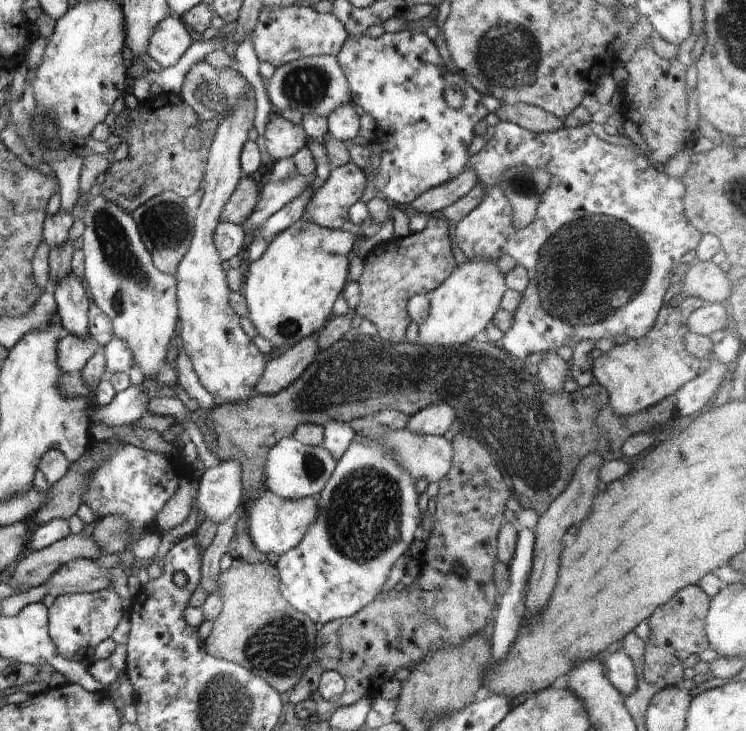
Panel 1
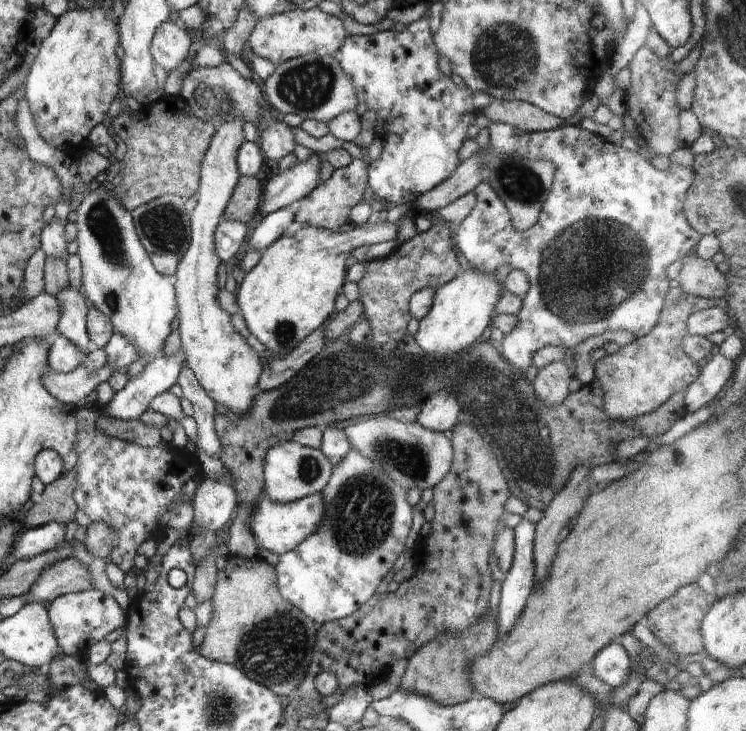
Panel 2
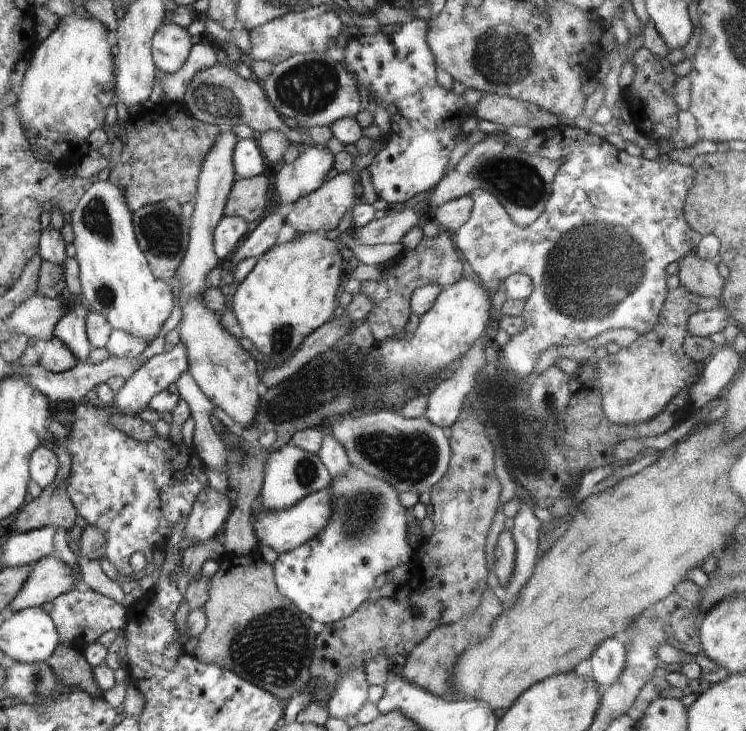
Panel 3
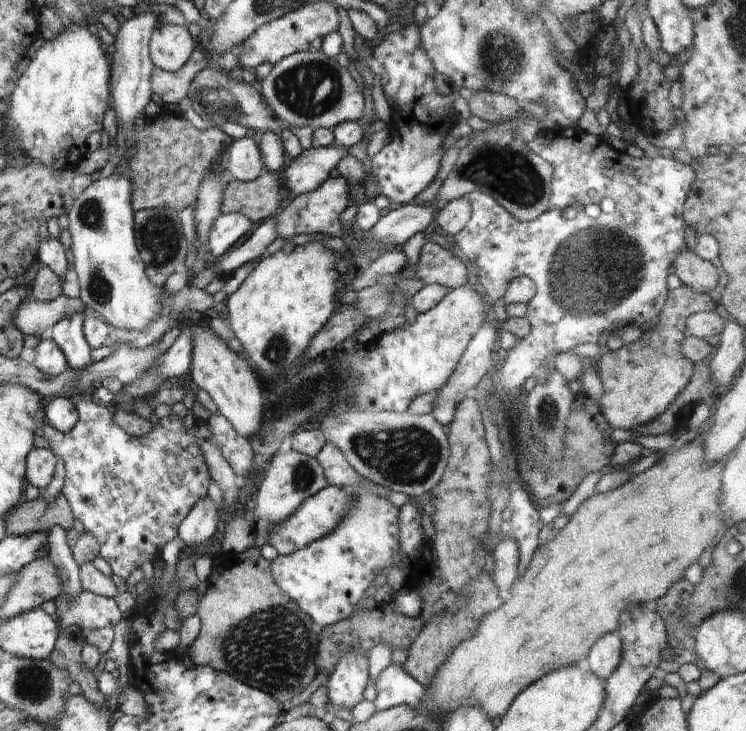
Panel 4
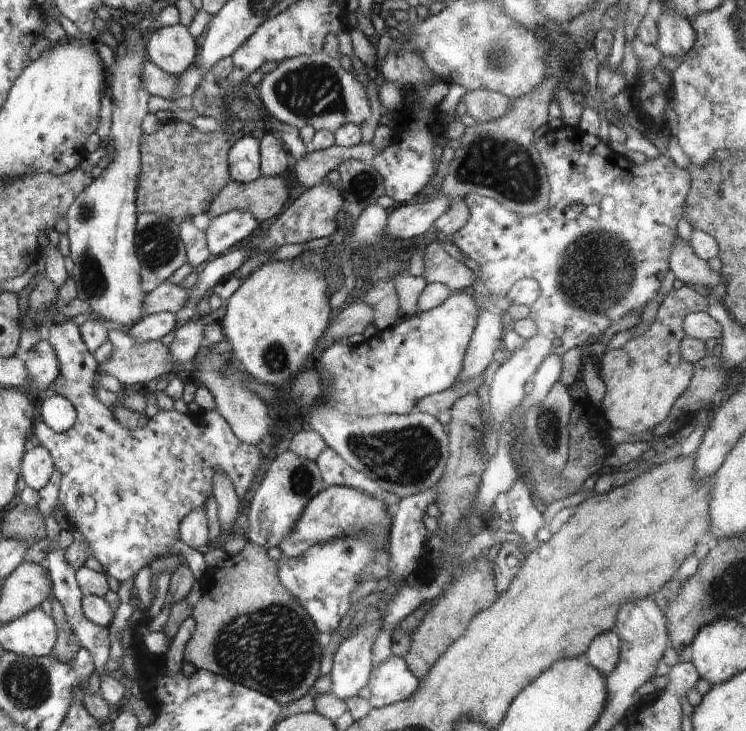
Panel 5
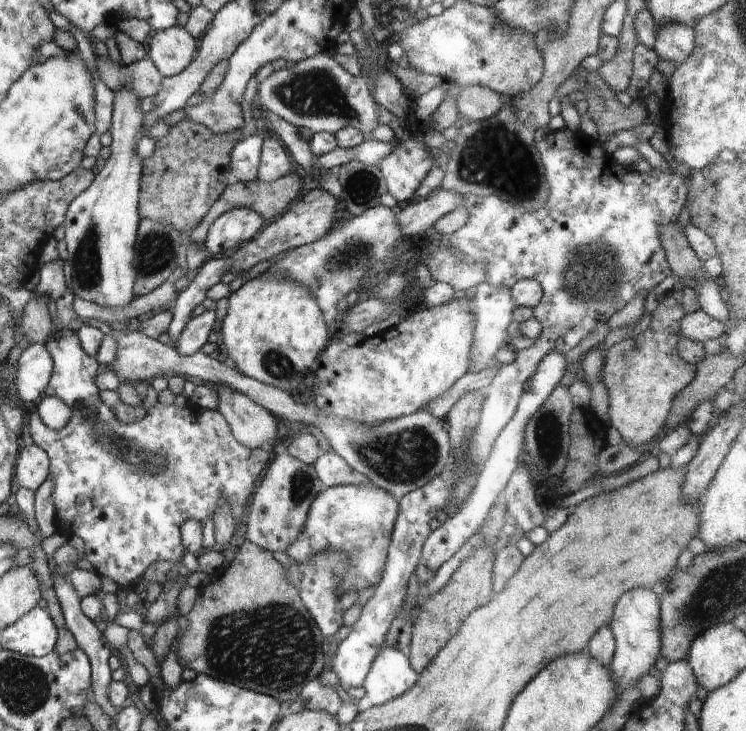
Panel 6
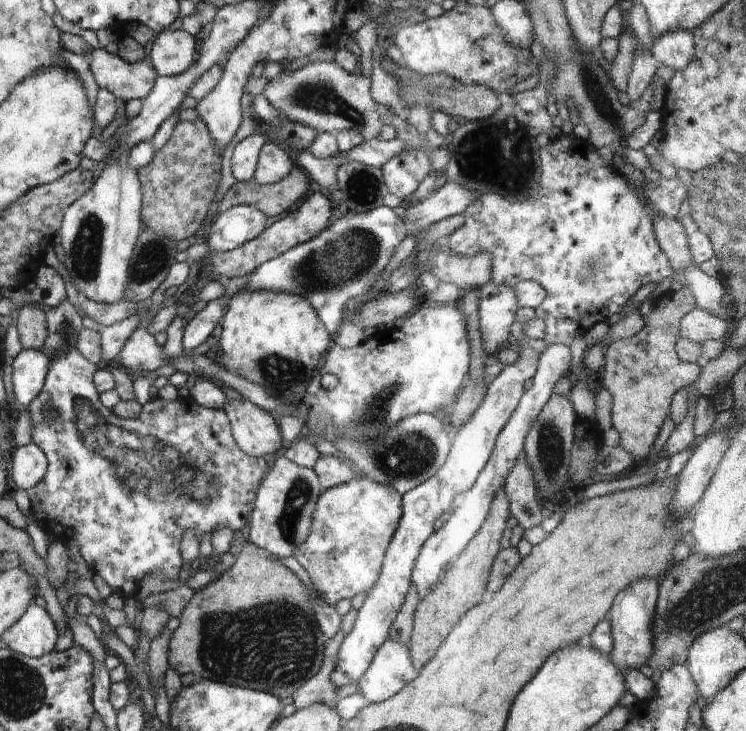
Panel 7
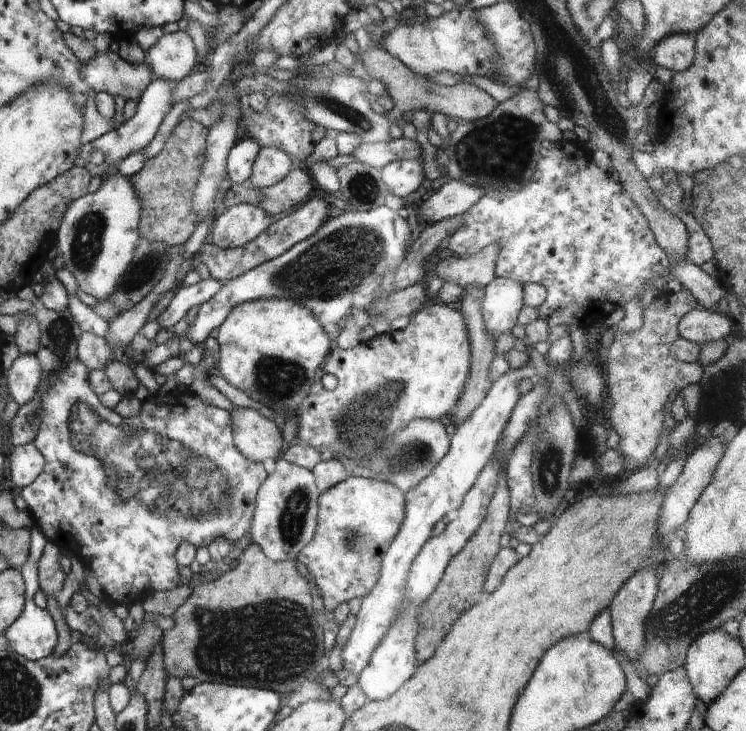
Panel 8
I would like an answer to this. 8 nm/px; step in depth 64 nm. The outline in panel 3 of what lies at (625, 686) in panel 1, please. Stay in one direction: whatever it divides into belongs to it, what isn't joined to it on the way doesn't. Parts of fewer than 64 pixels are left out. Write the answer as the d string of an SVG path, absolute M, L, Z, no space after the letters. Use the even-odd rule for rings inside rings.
M615 639L601 642L594 649L590 658L592 678L601 689L613 685L620 678L626 659L625 644Z

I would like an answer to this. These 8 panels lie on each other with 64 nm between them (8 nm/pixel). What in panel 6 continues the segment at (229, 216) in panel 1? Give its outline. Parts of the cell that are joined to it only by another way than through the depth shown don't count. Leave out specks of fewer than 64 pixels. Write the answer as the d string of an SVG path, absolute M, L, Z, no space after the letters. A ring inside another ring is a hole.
M301 171L289 172L287 175L281 176L276 180L266 182L256 178L253 181L242 182L238 181L235 184L228 184L222 194L218 197L218 200L214 204L210 205L207 210L206 216L192 229L191 239L193 241L200 241L204 243L207 239L207 234L210 225L221 215L229 210L235 208L249 208L255 210L264 220L269 221L270 218L276 218L280 216L282 212L290 206L292 199L298 194L300 189L300 174Z

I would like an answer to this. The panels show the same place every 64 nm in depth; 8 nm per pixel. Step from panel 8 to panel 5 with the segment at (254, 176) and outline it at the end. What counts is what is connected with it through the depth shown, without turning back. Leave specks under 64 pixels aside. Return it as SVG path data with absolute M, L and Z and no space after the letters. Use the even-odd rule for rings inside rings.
M267 131L259 143L261 174L273 177L288 170L288 151L281 139L272 131Z

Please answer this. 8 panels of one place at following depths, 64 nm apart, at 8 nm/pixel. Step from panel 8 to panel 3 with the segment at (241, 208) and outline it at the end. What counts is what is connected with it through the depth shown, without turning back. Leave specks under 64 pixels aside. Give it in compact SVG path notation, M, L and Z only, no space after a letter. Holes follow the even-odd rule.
M224 215L213 232L213 247L220 262L230 258L248 230L248 223L240 217Z

